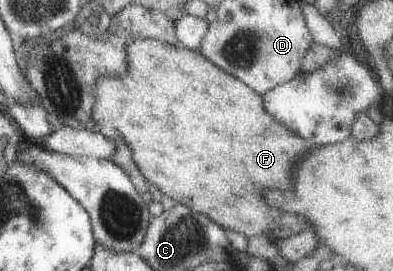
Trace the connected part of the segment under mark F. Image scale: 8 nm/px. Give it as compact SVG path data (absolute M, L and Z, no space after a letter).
M137 38L137 40L127 42L127 46L125 46L125 62L127 62L127 68L125 68L123 74L99 78L95 82L95 86L93 86L95 102L91 106L91 120L93 120L96 126L105 124L105 126L111 126L119 133L123 142L129 147L131 160L135 164L137 172L139 172L146 184L155 186L163 196L171 198L173 204L179 203L187 206L193 212L204 214L211 222L215 222L217 226L241 233L247 238L261 235L269 238L269 240L277 241L281 240L281 238L287 238L291 234L297 234L297 232L301 231L301 228L305 228L309 224L303 216L295 216L295 214L285 214L285 212L273 210L273 208L269 208L269 205L263 202L263 192L267 192L267 190L285 190L285 188L291 186L291 172L295 168L295 162L299 162L307 152L311 152L315 145L308 140L299 138L297 134L289 132L281 122L271 118L263 110L263 102L261 102L261 96L257 92L249 90L245 84L241 84L240 80L227 74L227 72L223 72L223 70L219 70L217 66L213 66L209 60L205 60L201 54L197 54L194 50L185 49L178 45L169 46L169 44L163 44L159 40Z

